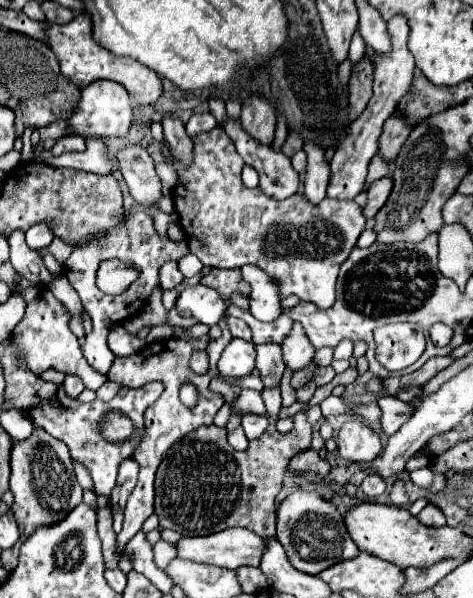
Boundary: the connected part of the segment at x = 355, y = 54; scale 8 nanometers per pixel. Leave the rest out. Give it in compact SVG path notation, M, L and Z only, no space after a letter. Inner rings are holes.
M356 31L352 37L352 45L350 45L350 63L362 61L362 57L364 57L364 41L360 39L360 33Z

